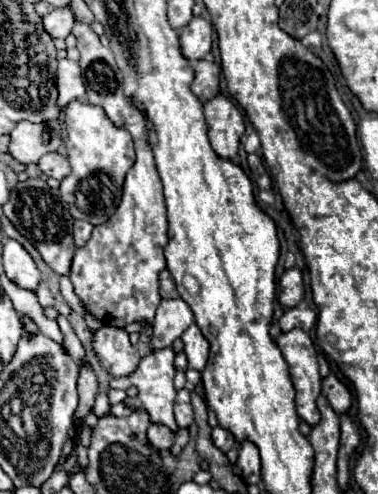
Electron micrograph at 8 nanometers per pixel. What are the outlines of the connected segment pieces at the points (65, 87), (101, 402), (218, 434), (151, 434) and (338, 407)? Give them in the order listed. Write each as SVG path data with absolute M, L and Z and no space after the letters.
M59 59L59 67L57 67L57 91L59 91L57 105L61 109L65 105L69 105L71 101L81 101L81 103L87 101L85 81L81 77L79 63L75 63L71 59Z
M103 393L97 395L97 399L95 399L95 407L93 407L93 413L95 413L97 417L105 417L105 415L111 413L111 405L109 405L107 395L103 395Z
M215 427L215 429L211 431L211 441L213 441L213 445L215 445L219 451L223 451L223 453L227 453L229 449L235 447L233 435L231 435L229 431L221 429L221 427Z
M151 425L147 429L147 439L149 443L159 449L159 451L169 451L169 447L175 441L175 435L165 427L165 425Z
M329 375L323 381L323 393L327 395L327 399L329 399L329 403L337 415L343 415L349 409L351 393L335 375Z

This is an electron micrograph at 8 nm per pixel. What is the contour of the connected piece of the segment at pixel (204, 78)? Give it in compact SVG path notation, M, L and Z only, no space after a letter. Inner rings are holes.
M197 61L195 63L195 81L191 85L193 93L201 103L207 103L215 95L219 95L219 67L213 61Z

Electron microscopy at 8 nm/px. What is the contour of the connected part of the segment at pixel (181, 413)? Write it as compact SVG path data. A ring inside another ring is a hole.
M181 389L177 391L177 399L175 399L175 421L177 425L183 429L183 427L189 427L193 423L193 405L191 405L191 395L187 389Z

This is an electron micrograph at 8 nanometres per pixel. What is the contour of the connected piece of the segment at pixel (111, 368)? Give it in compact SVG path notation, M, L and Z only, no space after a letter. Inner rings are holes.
M101 325L97 331L93 331L91 343L103 369L109 375L123 377L133 373L133 369L137 369L141 357L123 329Z

